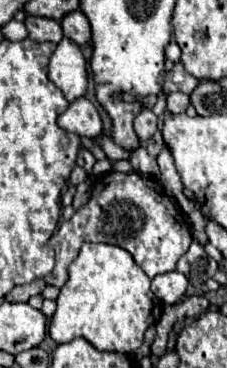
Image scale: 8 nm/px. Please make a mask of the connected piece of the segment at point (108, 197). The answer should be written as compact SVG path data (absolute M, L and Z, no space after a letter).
M137 172L103 174L91 192L91 200L79 208L71 220L65 220L51 236L49 246L55 250L55 268L45 276L49 286L65 286L69 274L67 268L85 242L105 242L125 248L133 260L143 268L149 278L171 272L177 260L187 252L191 244L191 230L185 222L177 202L173 202L157 180L145 178Z

